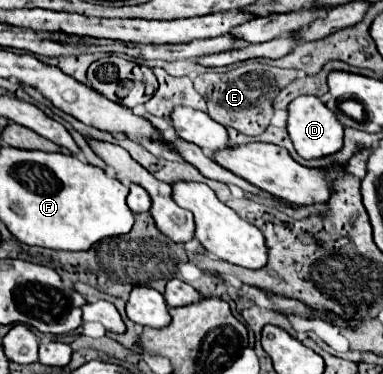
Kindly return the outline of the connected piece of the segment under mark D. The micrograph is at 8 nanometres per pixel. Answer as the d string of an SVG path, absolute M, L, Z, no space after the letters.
M303 95L303 97L297 97L289 103L287 131L289 131L289 137L295 145L295 151L307 161L321 159L321 157L333 155L343 149L343 125L339 123L335 113L331 113L331 109L327 109L327 105L319 97Z

